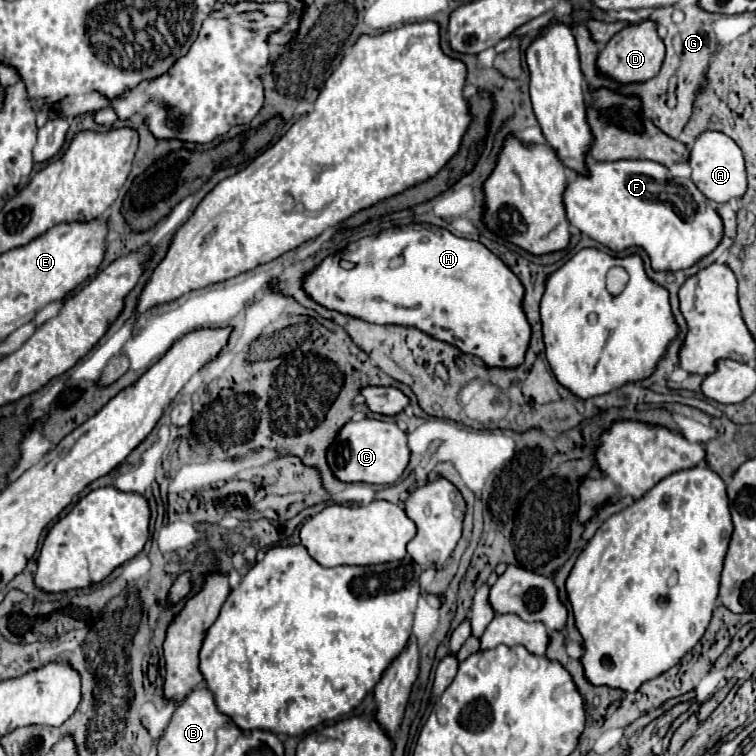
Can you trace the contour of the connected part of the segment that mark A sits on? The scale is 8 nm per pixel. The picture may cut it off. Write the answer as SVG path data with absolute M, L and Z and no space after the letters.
M704 131L690 147L690 165L694 185L712 201L726 203L732 197L740 197L746 191L746 171L740 147L720 131Z

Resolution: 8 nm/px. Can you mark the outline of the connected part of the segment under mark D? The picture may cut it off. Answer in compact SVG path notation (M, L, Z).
M644 19L640 23L626 25L620 33L616 33L606 43L606 47L602 47L596 65L600 73L614 77L620 83L634 83L634 81L652 79L660 71L662 59L664 59L664 41L658 35L658 27L654 21Z

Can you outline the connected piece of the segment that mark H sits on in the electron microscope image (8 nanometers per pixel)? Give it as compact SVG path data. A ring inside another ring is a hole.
M422 223L422 225L406 225L406 227L396 227L396 229L386 229L386 231L380 231L378 235L370 235L370 237L364 237L364 239L360 239L356 243L350 243L338 255L326 257L320 263L320 267L306 279L304 289L306 289L306 293L314 301L322 303L328 309L336 309L336 311L340 311L344 315L352 315L352 317L358 317L358 319L364 319L364 321L370 321L370 323L394 323L394 325L418 327L420 331L432 335L432 337L436 337L440 341L446 341L446 343L456 345L464 353L470 353L474 357L480 357L490 367L516 367L516 365L520 365L524 361L524 353L526 353L528 343L530 343L530 325L528 325L526 315L524 315L522 305L520 305L522 303L522 297L524 297L524 287L518 281L518 277L492 251L488 251L482 243L456 237L448 229L434 227L434 225L426 225L426 223ZM340 261L348 261L354 267L344 269L344 267L340 267Z

